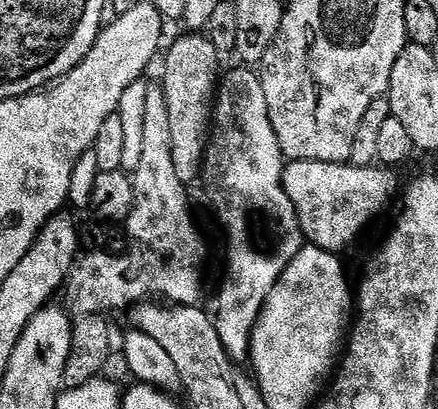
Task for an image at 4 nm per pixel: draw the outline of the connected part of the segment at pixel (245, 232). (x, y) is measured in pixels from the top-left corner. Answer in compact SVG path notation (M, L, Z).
M243 68L247 70L231 70L222 77L219 89L216 95L216 103L214 105L214 119L210 138L206 146L205 155L203 157L201 167L201 182L207 185L207 198L211 201L211 206L215 209L215 214L219 217L219 222L223 225L223 234L229 242L225 250L225 276L223 278L223 287L219 290L219 314L215 318L215 327L219 329L222 344L226 348L232 361L246 361L250 353L251 335L254 332L255 325L259 319L259 313L263 310L264 304L267 302L269 292L273 292L273 288L277 284L277 280L285 272L285 268L297 256L297 252L303 249L305 239L302 232L301 224L298 222L297 212L294 210L293 204L290 202L289 196L283 187L283 170L285 159L281 152L280 142L277 140L277 134L273 131L272 121L269 120L269 108L266 103L265 88L261 84L258 73L251 68Z

